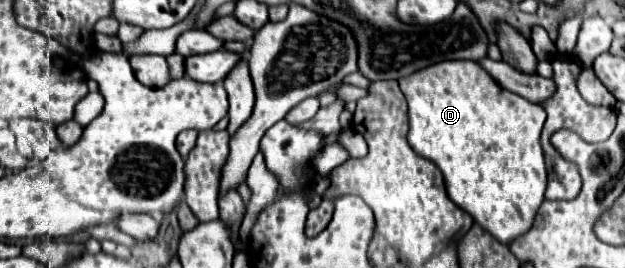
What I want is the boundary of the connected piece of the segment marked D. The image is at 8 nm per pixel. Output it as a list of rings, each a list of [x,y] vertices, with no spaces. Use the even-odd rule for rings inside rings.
[[[442,61],[442,63],[436,63],[434,67],[426,67],[424,71],[416,71],[414,75],[402,77],[398,83],[400,83],[402,93],[406,95],[406,101],[408,101],[408,117],[410,117],[408,143],[410,143],[410,147],[412,147],[420,157],[436,163],[436,167],[442,171],[448,197],[450,197],[460,209],[464,209],[466,213],[470,213],[470,215],[474,217],[474,221],[476,221],[484,231],[488,231],[490,235],[494,235],[494,239],[498,239],[498,241],[504,243],[504,245],[510,245],[516,237],[520,237],[520,235],[524,235],[526,231],[530,231],[530,227],[534,225],[534,219],[536,219],[536,215],[538,215],[538,207],[540,207],[542,201],[544,201],[546,183],[548,183],[546,157],[544,157],[544,151],[542,151],[542,145],[540,145],[540,135],[542,135],[542,127],[544,127],[544,121],[546,121],[544,109],[538,107],[536,103],[532,103],[532,101],[516,95],[516,93],[510,93],[510,91],[502,89],[502,87],[500,87],[478,63],[474,63],[474,61]]]

